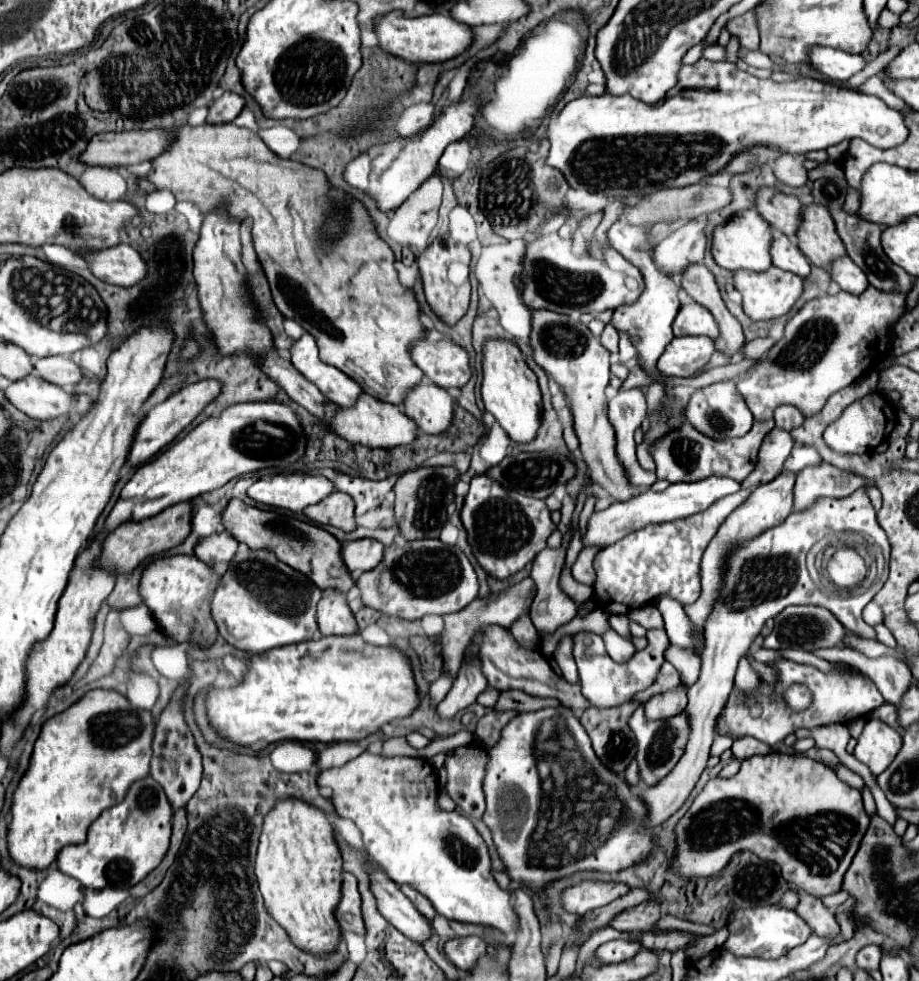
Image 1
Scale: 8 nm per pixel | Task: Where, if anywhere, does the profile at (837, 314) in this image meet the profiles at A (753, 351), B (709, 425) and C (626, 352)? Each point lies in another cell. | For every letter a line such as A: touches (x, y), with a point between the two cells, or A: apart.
A: touches (767, 351)
B: touches (745, 401)
C: apart

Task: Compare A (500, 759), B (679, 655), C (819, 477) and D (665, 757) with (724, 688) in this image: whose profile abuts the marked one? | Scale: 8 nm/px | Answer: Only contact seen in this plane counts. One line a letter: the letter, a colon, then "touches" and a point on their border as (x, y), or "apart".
A: touches (648, 809)
B: touches (699, 671)
C: touches (831, 497)
D: touches (681, 755)

